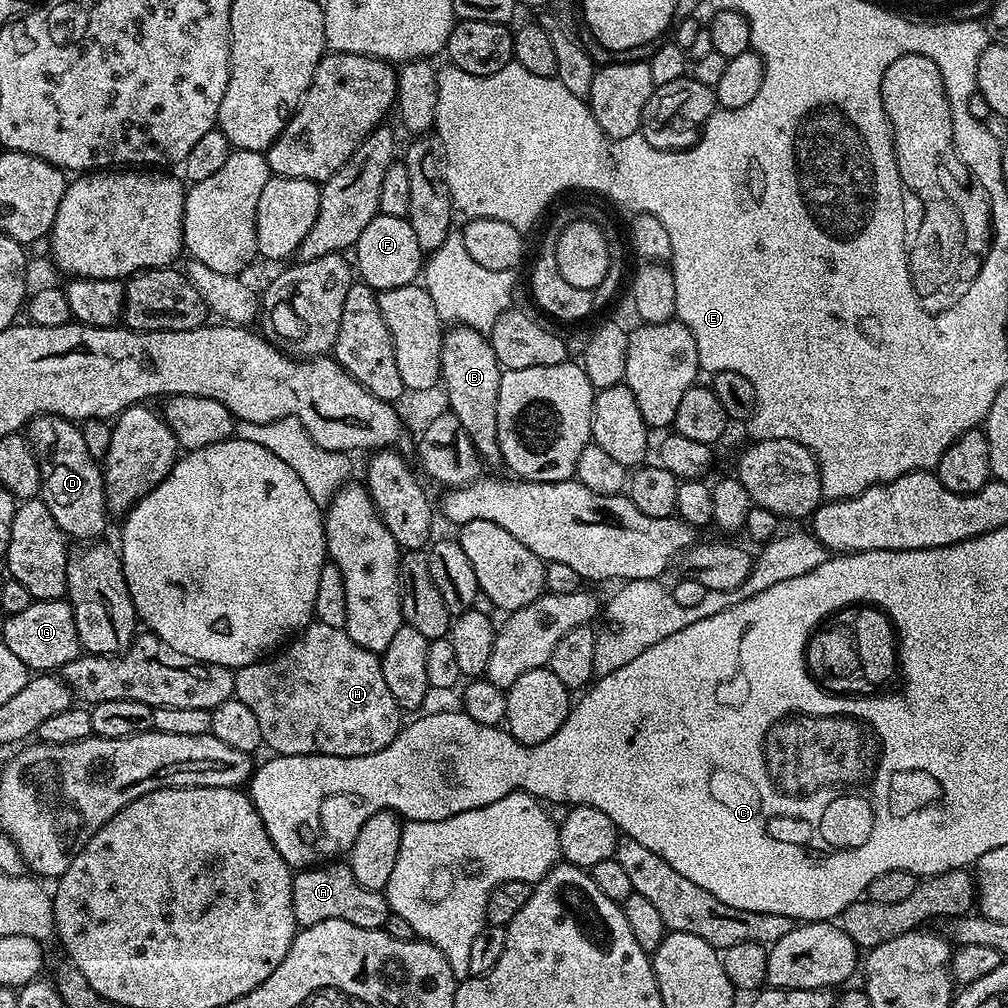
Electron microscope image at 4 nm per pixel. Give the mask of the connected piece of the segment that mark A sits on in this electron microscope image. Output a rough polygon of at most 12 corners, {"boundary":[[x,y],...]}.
{"boundary":[[344,862],[297,871],[300,928],[342,918],[383,929],[387,896],[366,890]]}

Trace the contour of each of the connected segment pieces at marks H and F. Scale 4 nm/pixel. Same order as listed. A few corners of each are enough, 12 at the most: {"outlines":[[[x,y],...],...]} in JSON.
{"outlines":[[[309,623],[235,669],[275,755],[365,756],[402,709],[377,653]],[[402,216],[362,230],[354,268],[377,293],[417,283],[426,263]]]}

